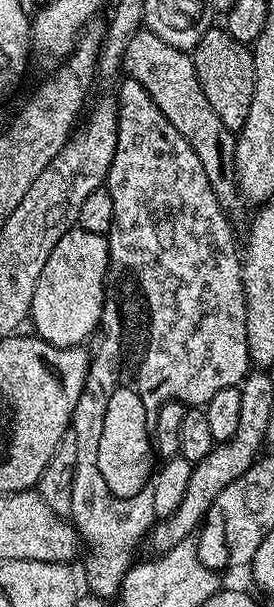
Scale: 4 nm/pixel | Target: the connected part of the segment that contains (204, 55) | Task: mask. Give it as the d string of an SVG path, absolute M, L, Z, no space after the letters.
M212 26L194 46L191 52L191 61L193 66L197 66L197 79L201 81L201 90L205 90L205 99L209 102L209 106L213 106L217 118L221 118L221 122L225 122L225 126L230 132L238 134L245 126L245 118L249 118L249 106L253 106L253 90L255 89L254 51L248 45L237 42L237 38L233 38L233 34L229 34L226 27Z

